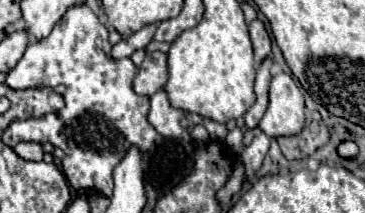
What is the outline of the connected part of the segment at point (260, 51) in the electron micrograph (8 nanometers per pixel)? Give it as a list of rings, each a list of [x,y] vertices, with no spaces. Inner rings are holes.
[[[253,20],[249,24],[249,32],[251,32],[253,50],[255,50],[255,62],[261,64],[263,58],[267,58],[271,54],[271,38],[269,38],[269,32],[267,32],[267,28],[265,28],[265,24],[261,20]]]

